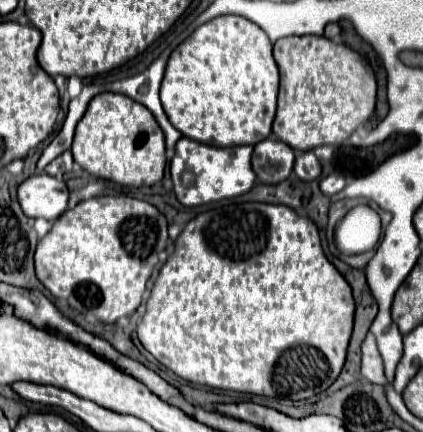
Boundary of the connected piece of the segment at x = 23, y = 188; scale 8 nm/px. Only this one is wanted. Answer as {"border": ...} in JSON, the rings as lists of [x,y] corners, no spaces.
{"border":[[[34,174],[18,186],[18,202],[30,218],[56,220],[66,210],[68,188],[54,176]]]}

